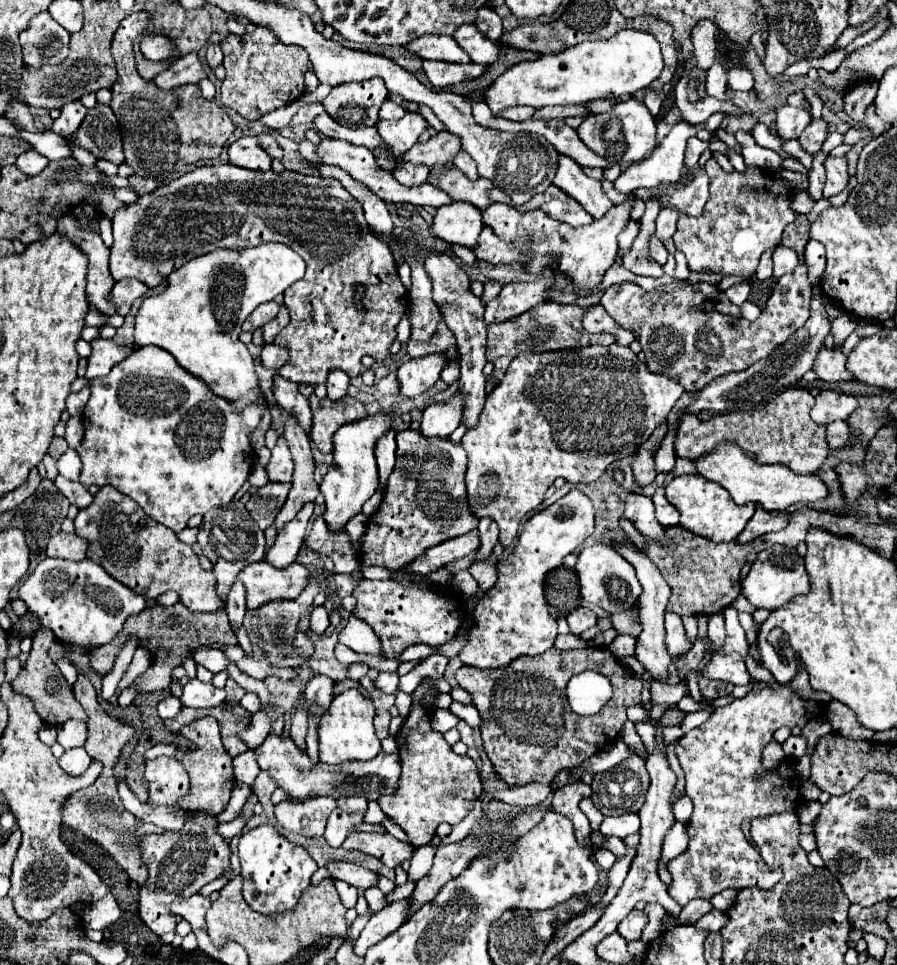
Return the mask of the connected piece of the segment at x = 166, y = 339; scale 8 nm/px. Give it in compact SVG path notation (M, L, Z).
M266 242L262 246L252 246L244 250L214 250L202 258L194 258L170 274L160 294L152 294L144 298L136 314L134 342L140 348L152 344L170 352L184 370L202 378L212 386L212 390L218 396L232 400L238 408L242 408L250 402L256 402L260 396L258 390L260 384L254 372L252 356L246 344L238 340L242 332L242 322L252 314L256 306L274 300L288 286L298 282L304 276L304 272L306 272L304 260L286 244L276 244L276 242Z

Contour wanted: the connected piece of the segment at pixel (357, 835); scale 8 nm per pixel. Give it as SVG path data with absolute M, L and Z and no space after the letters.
M354 832L344 840L342 844L344 850L358 850L364 854L370 854L378 860L382 860L388 868L396 868L404 860L408 860L414 852L412 846L396 840L394 836L380 836L380 834L370 834L370 832Z

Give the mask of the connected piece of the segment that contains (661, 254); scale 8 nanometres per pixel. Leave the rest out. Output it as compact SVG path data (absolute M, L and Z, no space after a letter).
M652 234L650 236L650 240L648 240L648 246L650 246L650 256L658 262L658 264L666 264L666 258L668 258L668 252L666 252L666 248L664 248L664 244Z

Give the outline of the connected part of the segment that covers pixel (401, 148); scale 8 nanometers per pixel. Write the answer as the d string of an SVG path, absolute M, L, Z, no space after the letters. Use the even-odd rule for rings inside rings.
M406 112L404 118L396 122L380 120L376 124L382 140L394 150L396 156L402 156L410 146L416 144L416 138L428 128L428 120L420 112Z

